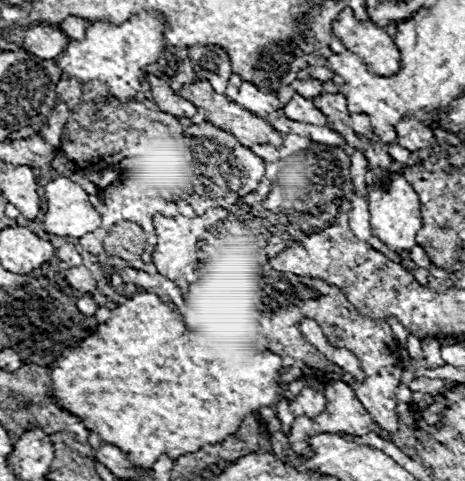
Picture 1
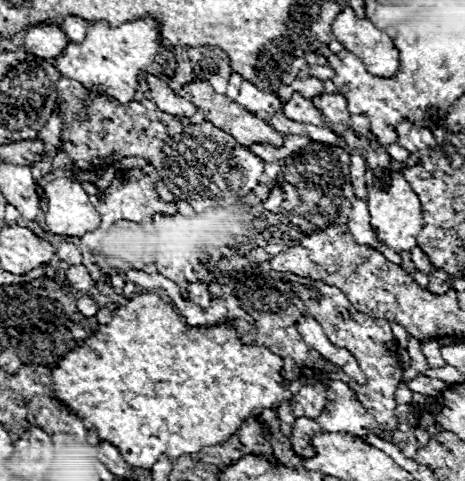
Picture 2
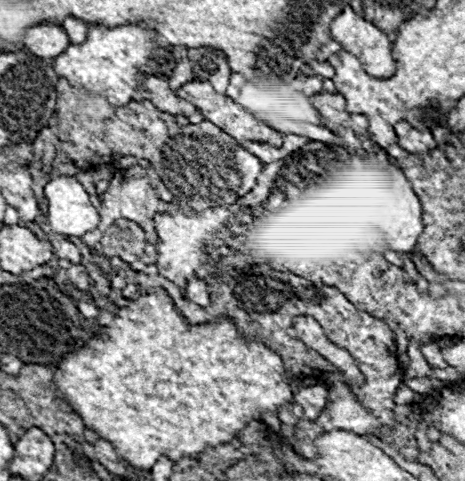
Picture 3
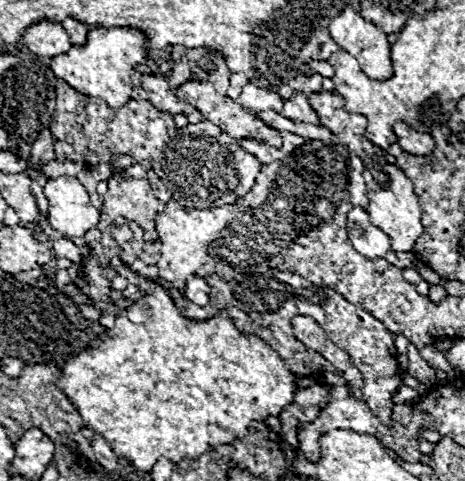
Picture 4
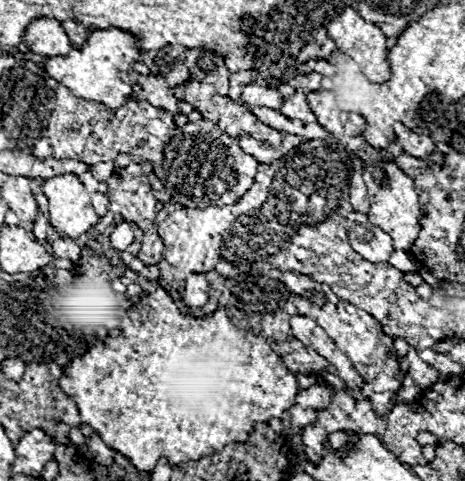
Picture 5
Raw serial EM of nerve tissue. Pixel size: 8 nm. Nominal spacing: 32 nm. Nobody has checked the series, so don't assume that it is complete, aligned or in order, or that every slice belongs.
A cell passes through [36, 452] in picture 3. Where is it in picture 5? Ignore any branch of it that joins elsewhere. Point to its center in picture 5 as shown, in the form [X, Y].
[37, 449]

